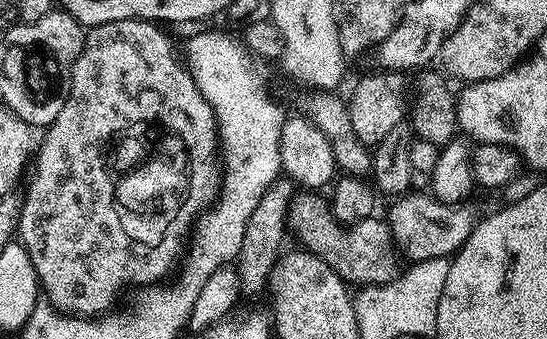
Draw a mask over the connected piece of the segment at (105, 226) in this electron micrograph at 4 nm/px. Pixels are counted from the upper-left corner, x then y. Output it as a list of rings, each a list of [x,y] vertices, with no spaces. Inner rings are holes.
[[[144,19],[98,23],[89,28],[86,31],[84,49],[80,57],[76,57],[74,67],[70,70],[70,82],[66,91],[64,109],[60,109],[56,121],[52,121],[50,126],[45,128],[43,135],[46,136],[43,139],[41,136],[37,144],[36,154],[32,159],[32,170],[25,184],[25,187],[27,186],[26,195],[24,194],[22,199],[17,238],[36,269],[41,294],[45,298],[47,295],[50,298],[47,299],[49,306],[61,314],[71,317],[98,317],[109,312],[106,310],[117,301],[118,294],[129,283],[160,282],[177,265],[178,258],[182,255],[182,246],[185,243],[187,246],[200,216],[219,198],[220,186],[224,181],[224,171],[220,166],[218,119],[214,116],[214,110],[206,98],[202,96],[202,91],[194,80],[193,71],[187,66],[184,59],[178,56],[173,41],[161,30],[165,31],[157,22]]]

